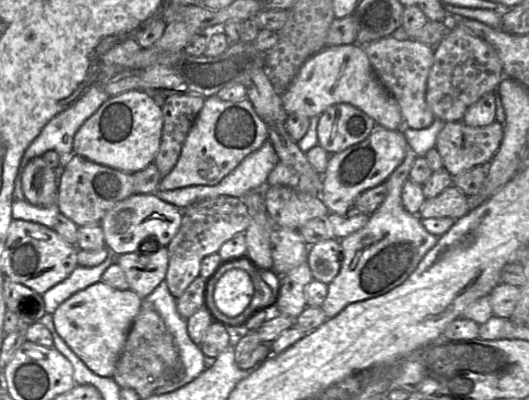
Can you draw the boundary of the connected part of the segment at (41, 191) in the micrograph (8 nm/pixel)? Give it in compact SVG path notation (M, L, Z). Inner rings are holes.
M35 157L26 165L22 176L22 190L27 202L38 207L57 203L58 173L43 157Z

